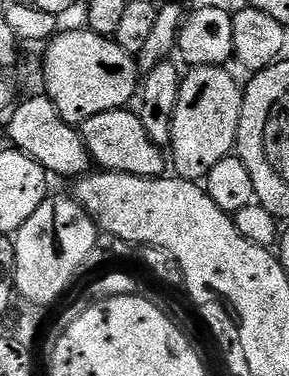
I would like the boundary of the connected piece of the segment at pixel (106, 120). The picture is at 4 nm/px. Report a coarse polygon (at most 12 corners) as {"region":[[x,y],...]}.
{"region":[[138,112],[93,115],[81,132],[100,170],[162,177],[169,161]]}

